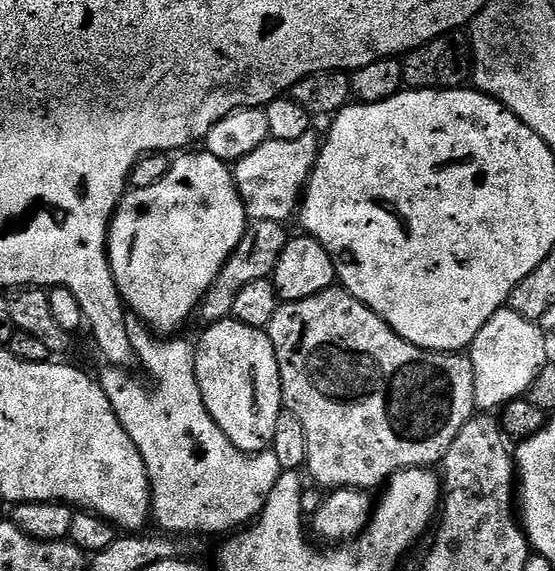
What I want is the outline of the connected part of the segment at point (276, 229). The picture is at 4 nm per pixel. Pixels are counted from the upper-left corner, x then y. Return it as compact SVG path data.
M252 221L244 231L244 237L238 243L238 247L228 259L228 264L222 267L222 271L214 279L204 296L203 302L198 310L199 316L205 317L205 322L223 321L232 317L234 299L249 283L267 281L271 278L274 267L278 263L278 255L286 247L290 236L289 230L278 221Z

